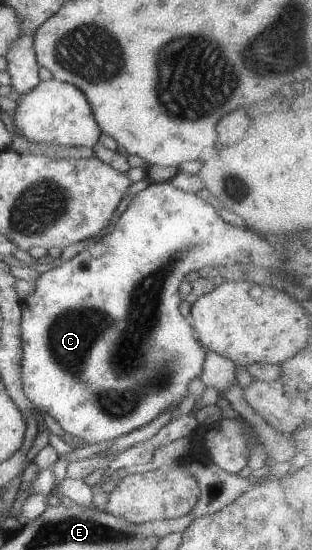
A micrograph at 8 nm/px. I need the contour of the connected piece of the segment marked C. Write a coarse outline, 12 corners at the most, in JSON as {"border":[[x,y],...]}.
{"border":[[171,182],[21,300],[25,397],[88,444],[189,395],[179,311],[269,239]]}

